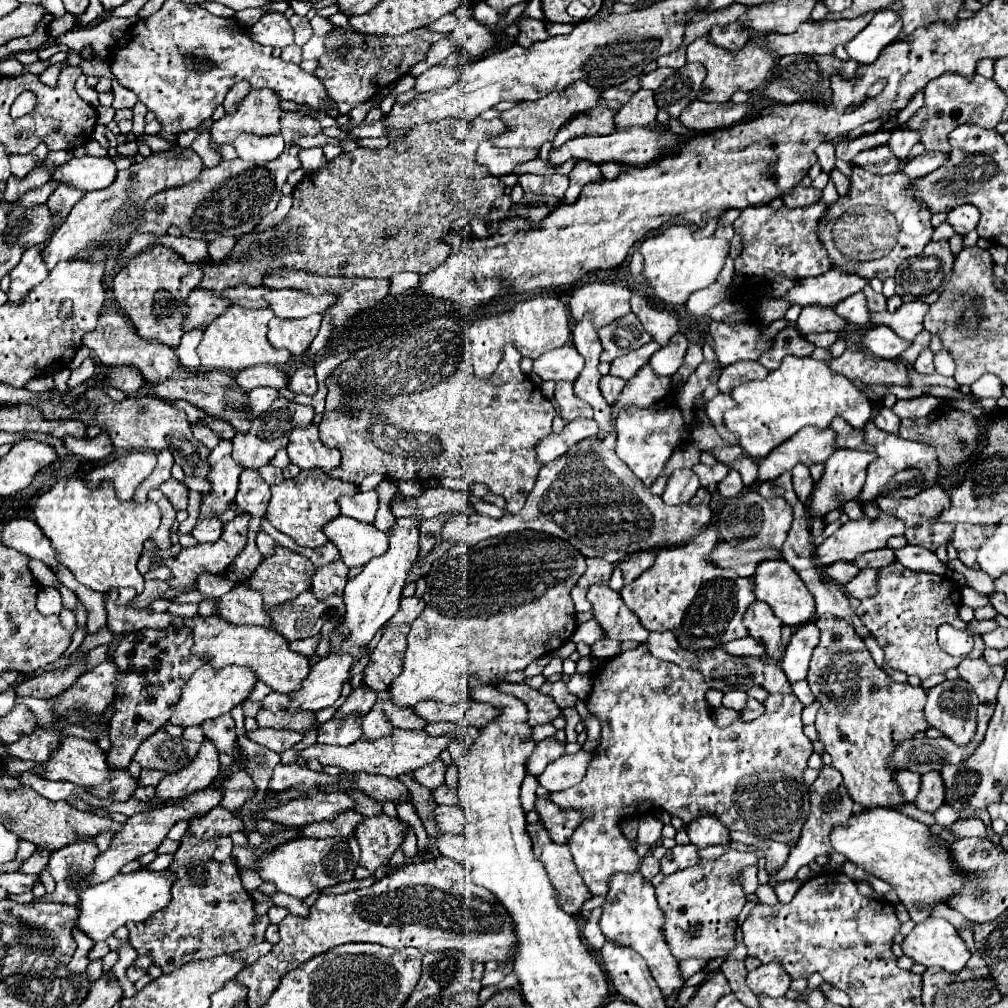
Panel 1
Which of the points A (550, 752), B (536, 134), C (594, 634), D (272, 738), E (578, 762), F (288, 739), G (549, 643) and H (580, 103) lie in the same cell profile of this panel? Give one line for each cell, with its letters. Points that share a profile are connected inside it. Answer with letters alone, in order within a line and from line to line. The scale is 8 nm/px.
A
B H
C
D F
E
G

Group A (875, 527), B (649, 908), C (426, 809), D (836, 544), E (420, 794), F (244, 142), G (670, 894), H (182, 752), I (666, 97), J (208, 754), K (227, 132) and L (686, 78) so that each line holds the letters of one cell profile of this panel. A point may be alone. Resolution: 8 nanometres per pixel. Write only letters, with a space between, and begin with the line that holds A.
A D
B
C E
F
G
H
I L
J
K

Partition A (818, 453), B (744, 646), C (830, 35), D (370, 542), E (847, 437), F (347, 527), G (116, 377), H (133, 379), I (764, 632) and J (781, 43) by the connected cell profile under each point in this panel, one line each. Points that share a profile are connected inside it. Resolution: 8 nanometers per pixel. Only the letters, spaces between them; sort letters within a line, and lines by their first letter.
A
B
C J
D F
E
G H
I

